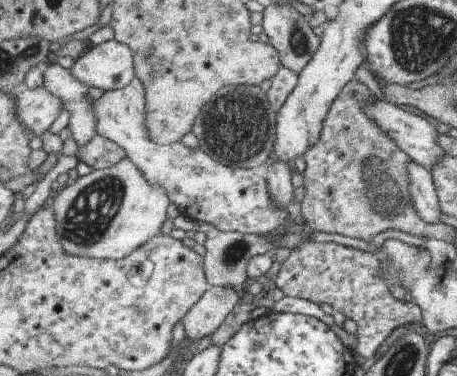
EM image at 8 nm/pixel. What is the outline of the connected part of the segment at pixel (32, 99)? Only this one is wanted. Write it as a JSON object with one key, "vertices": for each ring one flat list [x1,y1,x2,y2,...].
{"vertices":[[46,86,39,90,24,88,22,91,17,90,16,100,18,101,18,116,26,124,26,129,42,137,51,130,53,124,59,120,61,110,65,109,62,98,54,95]]}

